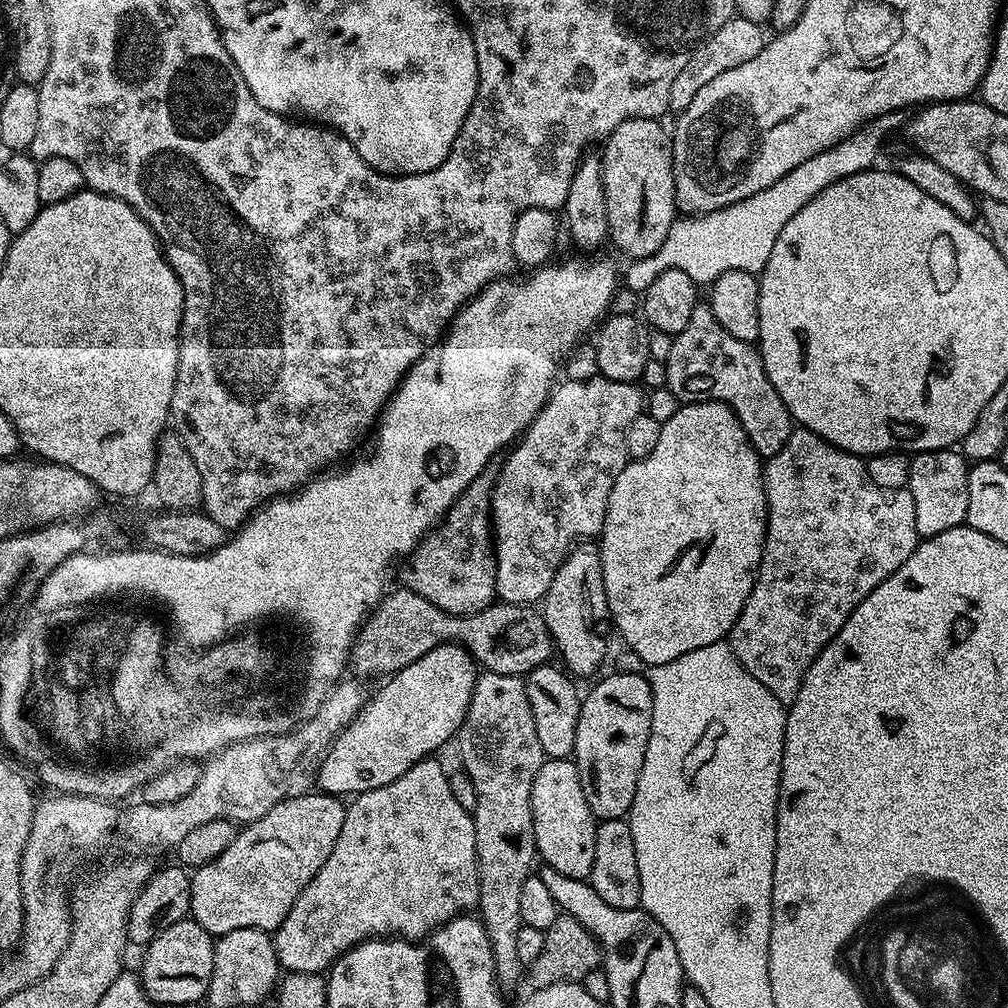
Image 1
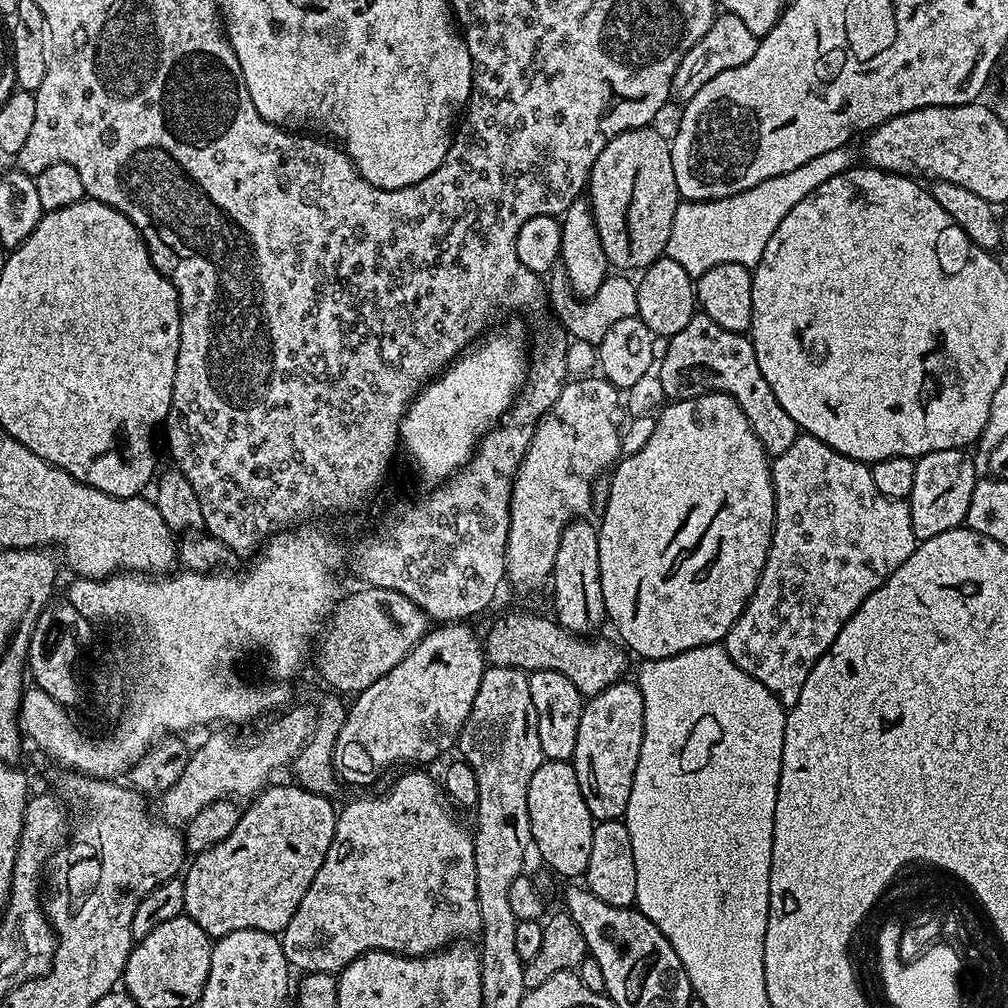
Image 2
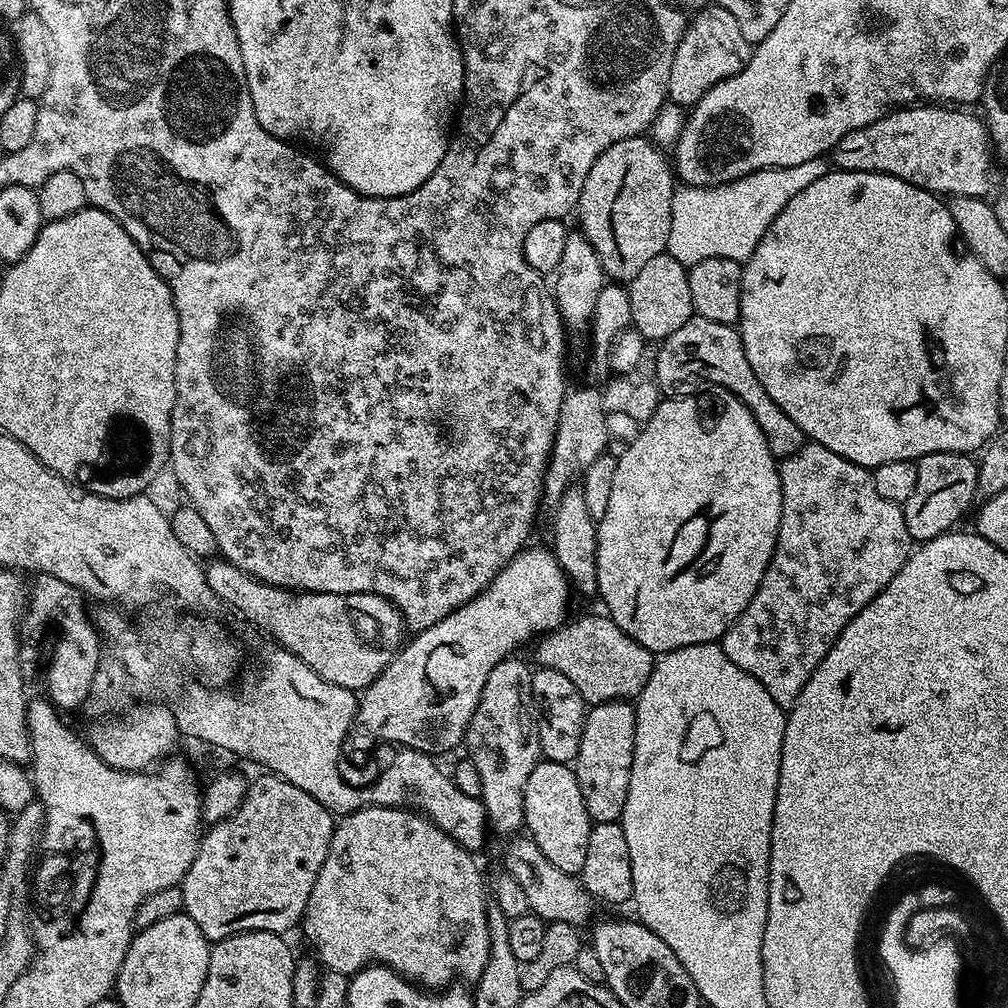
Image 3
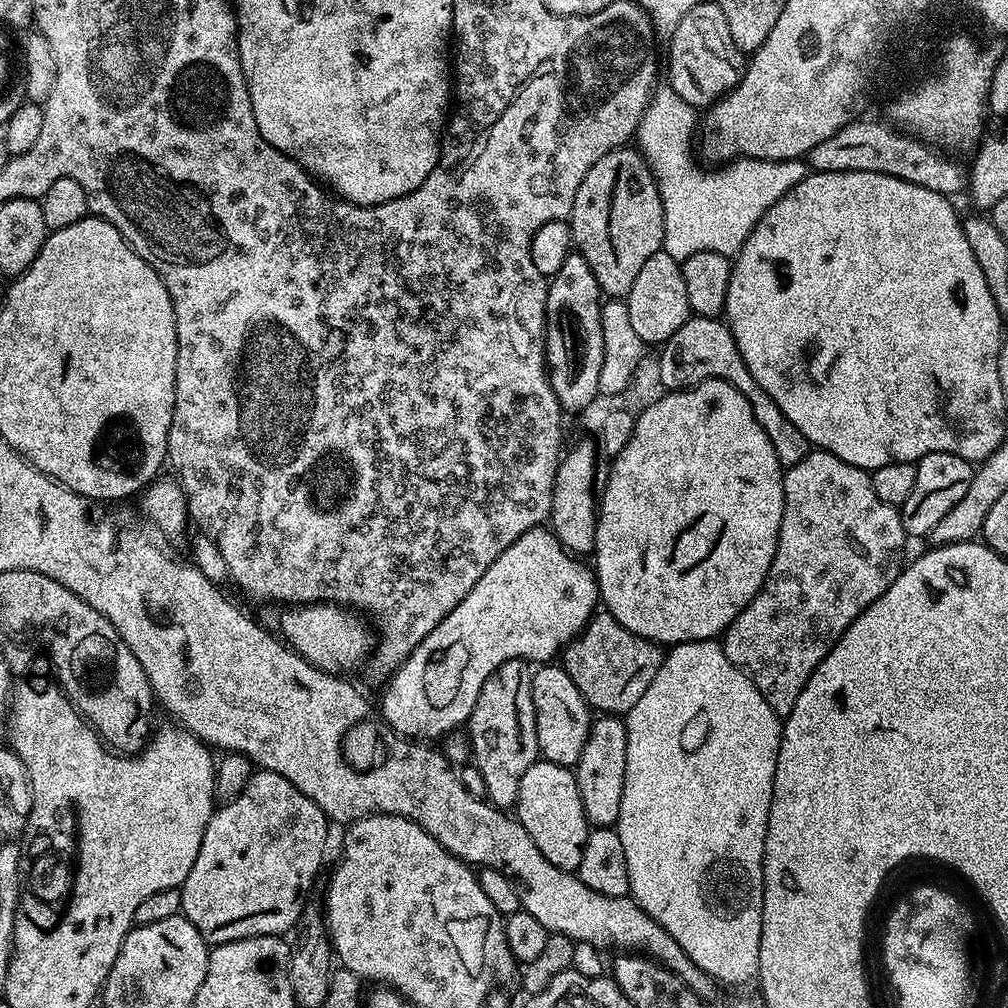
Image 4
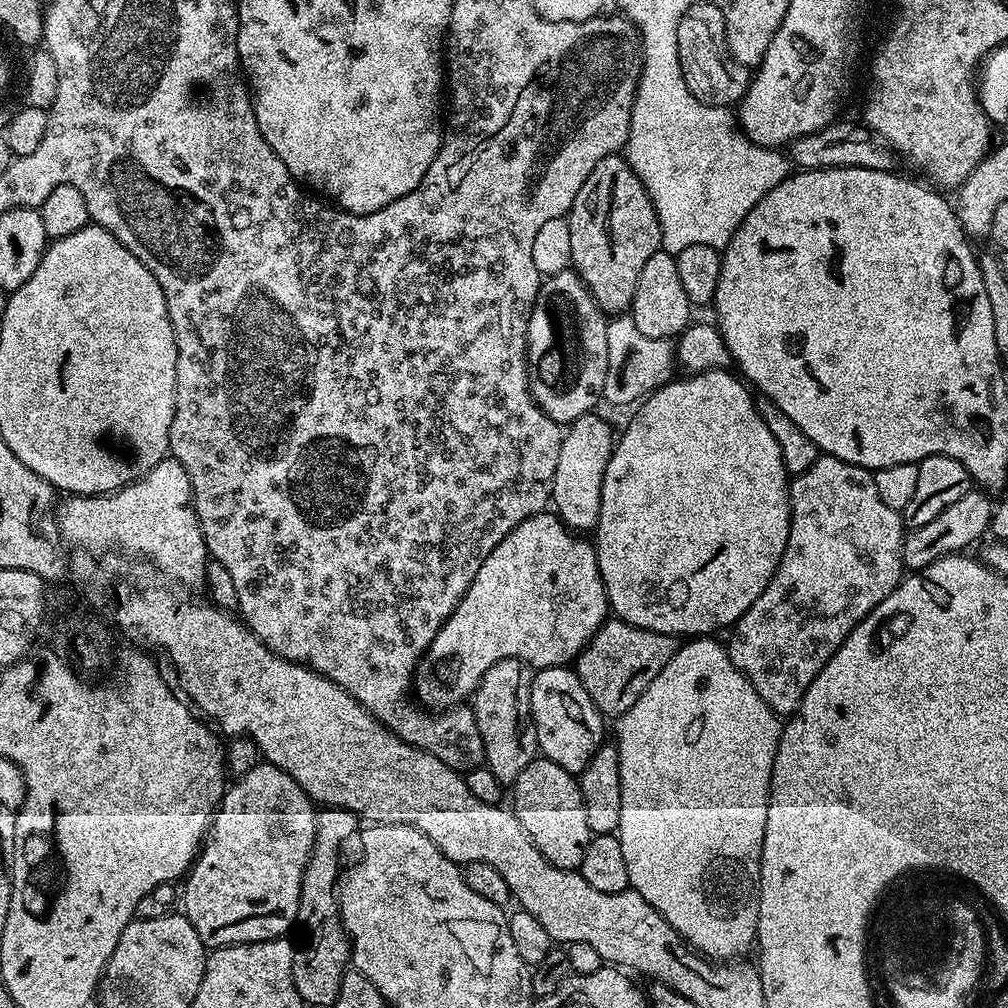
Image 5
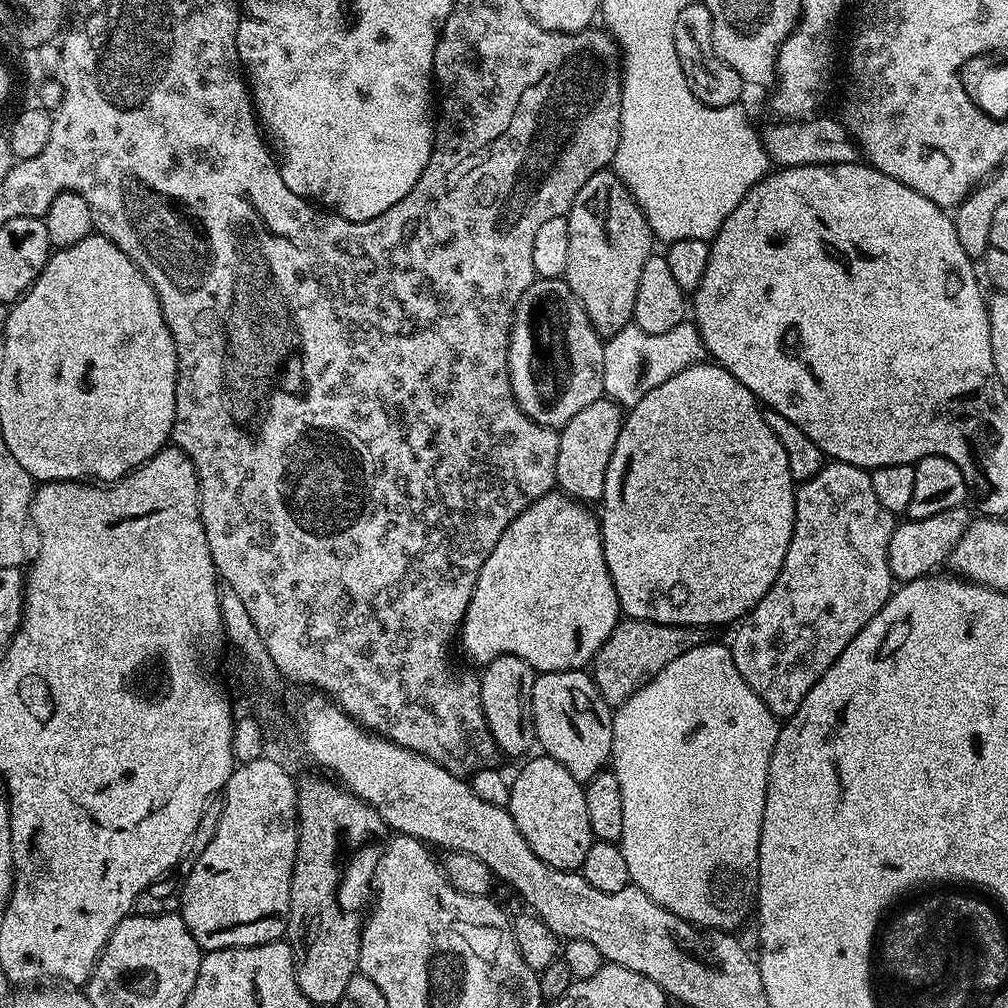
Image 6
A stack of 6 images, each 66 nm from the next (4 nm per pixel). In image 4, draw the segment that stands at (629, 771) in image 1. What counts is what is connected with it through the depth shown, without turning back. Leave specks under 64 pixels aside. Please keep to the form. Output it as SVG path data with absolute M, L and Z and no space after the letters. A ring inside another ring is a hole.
M600 714L593 719L592 728L588 731L588 741L582 750L579 762L574 765L574 771L589 825L592 828L613 827L622 810L622 790L626 782L626 726L619 715Z

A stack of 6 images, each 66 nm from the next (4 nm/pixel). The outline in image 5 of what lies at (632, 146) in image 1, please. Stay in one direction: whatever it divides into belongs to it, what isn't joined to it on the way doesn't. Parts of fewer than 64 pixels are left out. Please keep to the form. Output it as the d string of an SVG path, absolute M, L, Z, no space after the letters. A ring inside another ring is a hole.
M623 155L602 158L602 162L598 162L598 166L590 170L590 178L582 182L582 190L578 190L578 198L574 198L574 206L568 211L566 219L570 226L571 267L580 275L582 282L596 299L597 306L604 313L627 313L632 306L642 266L646 266L650 254L661 251L662 245L660 223L648 197L648 191L642 186L642 182Z

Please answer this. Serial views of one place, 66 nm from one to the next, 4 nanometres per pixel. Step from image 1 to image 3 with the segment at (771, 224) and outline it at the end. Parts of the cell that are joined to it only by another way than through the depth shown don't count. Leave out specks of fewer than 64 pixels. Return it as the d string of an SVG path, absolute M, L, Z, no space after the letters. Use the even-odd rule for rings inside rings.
M827 159L802 162L798 166L767 168L746 174L729 184L713 188L677 187L672 195L670 214L670 238L667 252L679 264L691 266L702 262L702 258L730 258L741 262L762 242L762 234L778 218L782 206L794 198L794 194L806 190L810 182L818 182L830 171Z

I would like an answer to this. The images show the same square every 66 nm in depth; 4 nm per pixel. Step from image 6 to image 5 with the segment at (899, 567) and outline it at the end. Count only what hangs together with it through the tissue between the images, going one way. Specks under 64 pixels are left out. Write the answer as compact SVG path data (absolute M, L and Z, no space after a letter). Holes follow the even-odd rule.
M969 489L965 495L938 514L925 526L913 528L906 535L901 548L901 561L909 571L920 571L944 556L957 555L989 531L994 504L991 497L981 489Z

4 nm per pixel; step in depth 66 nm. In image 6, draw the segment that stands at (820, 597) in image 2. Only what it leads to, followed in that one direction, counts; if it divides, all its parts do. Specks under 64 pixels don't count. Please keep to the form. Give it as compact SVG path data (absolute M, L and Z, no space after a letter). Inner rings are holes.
M828 462L825 463L822 470L818 470L818 474L814 474L814 478L803 481L797 487L794 530L790 538L790 546L786 550L782 570L778 570L778 578L774 578L774 586L770 586L770 590L766 590L764 597L748 611L748 615L735 625L736 633L733 634L732 641L730 641L734 666L738 666L738 674L742 674L746 686L750 686L750 690L754 690L754 694L758 694L758 698L762 698L764 705L777 718L787 718L796 713L798 706L802 706L802 698L806 698L806 694L810 694L810 686L814 686L814 682L818 682L818 678L822 678L822 674L826 674L826 670L830 670L830 666L838 658L838 654L842 654L842 650L846 650L846 646L850 646L850 642L858 634L858 630L862 630L862 626L866 626L866 622L870 622L870 618L874 618L874 614L878 614L878 610L882 610L882 606L892 596L894 579L887 562L887 548L890 546L891 534L896 526L897 521L894 519L893 513L888 512L886 506L882 506L882 502L878 502L878 497L874 495L872 473L867 468L859 468L853 464Z

